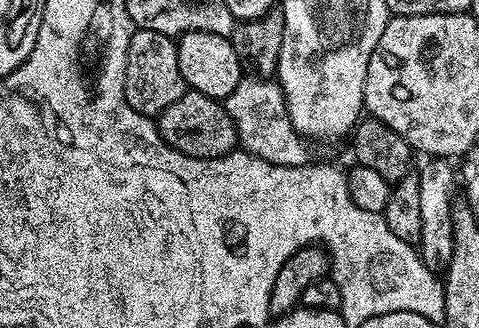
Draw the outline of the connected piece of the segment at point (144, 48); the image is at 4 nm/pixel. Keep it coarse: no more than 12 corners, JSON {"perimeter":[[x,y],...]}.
{"perimeter":[[135,28],[125,102],[157,118],[188,91],[172,37]]}

